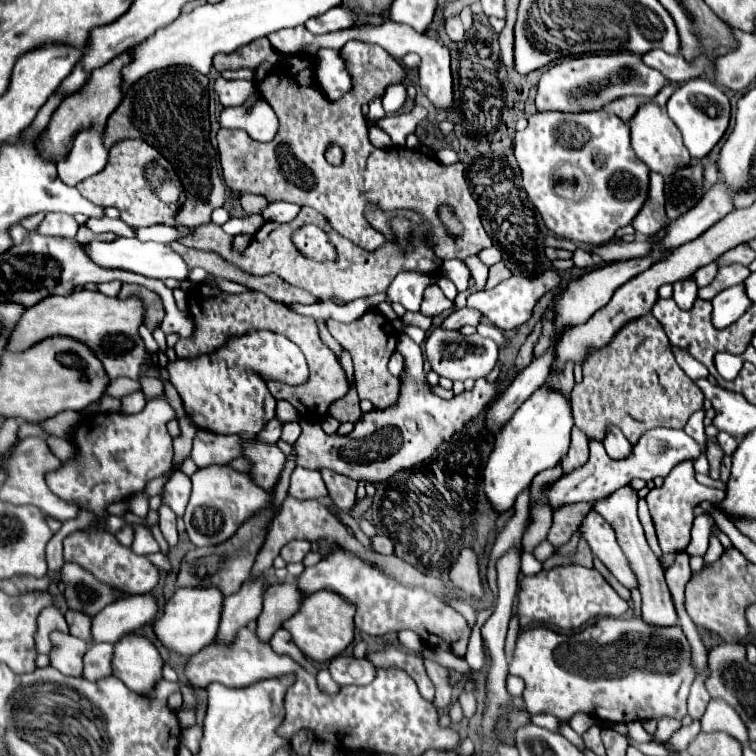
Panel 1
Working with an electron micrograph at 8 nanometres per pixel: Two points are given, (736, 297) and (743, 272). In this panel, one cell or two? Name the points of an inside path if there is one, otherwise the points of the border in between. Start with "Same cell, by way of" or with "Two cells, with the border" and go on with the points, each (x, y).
Two cells, with the border (711, 301), (719, 293), (721, 293), (721, 291), (724, 291), (729, 287), (733, 287), (733, 285), (744, 283)

